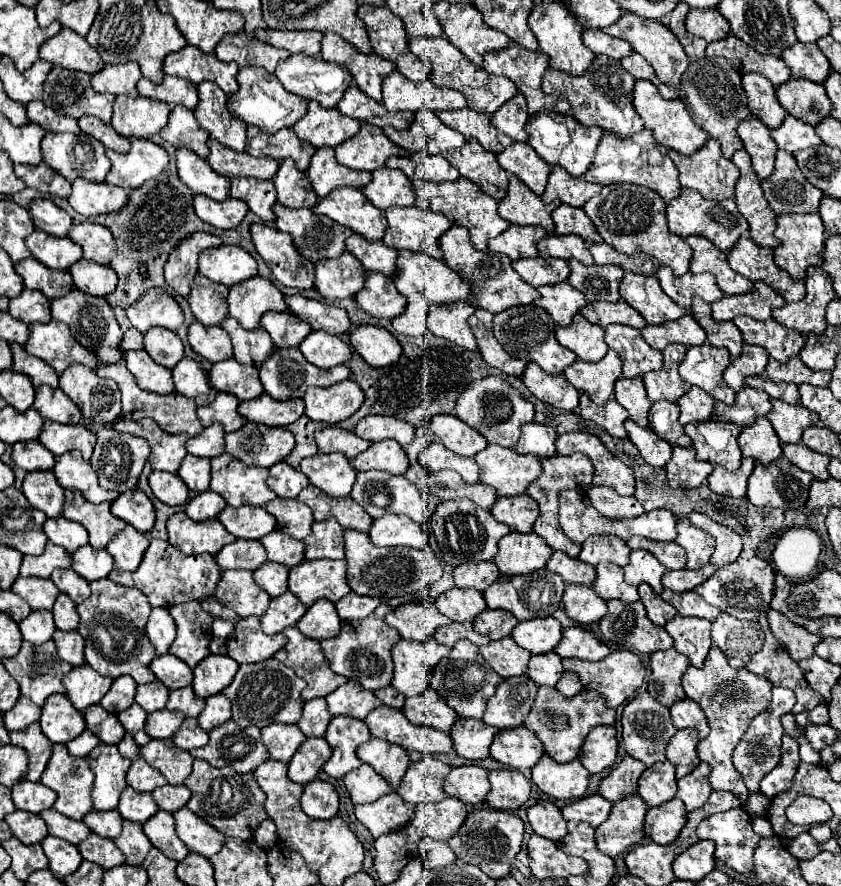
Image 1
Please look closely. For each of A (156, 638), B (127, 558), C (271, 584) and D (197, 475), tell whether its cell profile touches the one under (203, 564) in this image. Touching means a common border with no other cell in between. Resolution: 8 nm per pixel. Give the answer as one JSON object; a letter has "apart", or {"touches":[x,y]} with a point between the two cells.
{"A":{"touches":[160,607]},"B":{"touches":[138,565]},"C":"apart","D":"apart"}

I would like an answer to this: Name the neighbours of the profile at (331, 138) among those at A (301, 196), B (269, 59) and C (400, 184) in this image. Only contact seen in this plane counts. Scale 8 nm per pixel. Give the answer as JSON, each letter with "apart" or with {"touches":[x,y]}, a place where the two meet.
{"A":"apart","B":"apart","C":"apart"}

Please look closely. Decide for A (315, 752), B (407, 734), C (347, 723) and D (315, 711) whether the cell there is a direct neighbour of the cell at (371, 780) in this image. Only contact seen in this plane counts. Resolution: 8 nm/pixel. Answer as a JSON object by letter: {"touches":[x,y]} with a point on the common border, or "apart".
{"A":"apart","B":"apart","C":{"touches":[351,770]},"D":"apart"}

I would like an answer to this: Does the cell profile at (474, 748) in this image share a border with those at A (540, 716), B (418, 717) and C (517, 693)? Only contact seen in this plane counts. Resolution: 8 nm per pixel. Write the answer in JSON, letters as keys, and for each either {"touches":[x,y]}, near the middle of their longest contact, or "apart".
{"A":"apart","B":{"touches":[453,724]},"C":{"touches":[490,724]}}

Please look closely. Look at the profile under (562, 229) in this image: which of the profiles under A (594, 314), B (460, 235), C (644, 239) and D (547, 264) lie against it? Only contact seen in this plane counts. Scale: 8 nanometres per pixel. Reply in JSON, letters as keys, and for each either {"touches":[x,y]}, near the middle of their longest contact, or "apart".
{"A":"apart","B":"apart","C":{"touches":[593,224]},"D":"apart"}

